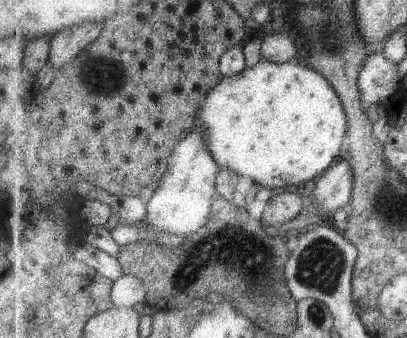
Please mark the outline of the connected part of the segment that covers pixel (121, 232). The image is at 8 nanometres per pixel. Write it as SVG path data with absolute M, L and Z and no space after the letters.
M198 119L183 139L174 146L174 153L171 154L169 167L161 181L158 183L152 197L147 204L147 216L141 224L125 226L119 224L112 232L112 238L120 246L129 245L139 240L157 240L157 230L164 231L177 236L187 236L200 230L211 214L213 196L217 190L217 174L222 170L219 162L209 150L207 142L203 140L203 126Z

